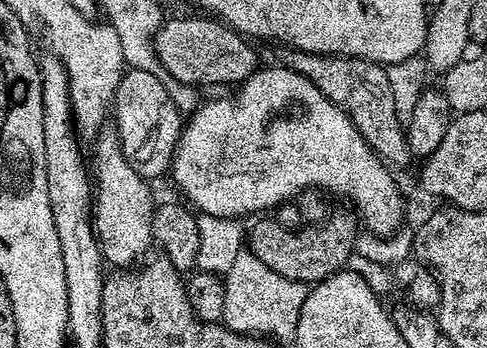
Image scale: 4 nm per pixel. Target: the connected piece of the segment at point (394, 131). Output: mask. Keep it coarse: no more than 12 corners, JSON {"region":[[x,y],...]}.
{"region":[[300,53],[311,79],[390,166],[411,161],[386,66]]}

